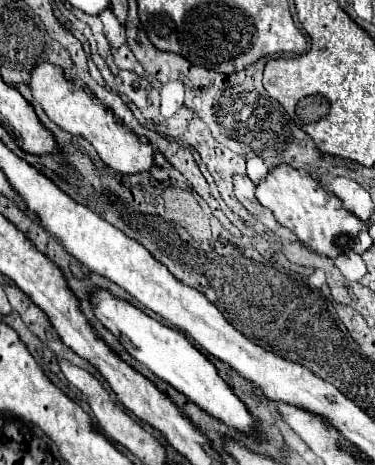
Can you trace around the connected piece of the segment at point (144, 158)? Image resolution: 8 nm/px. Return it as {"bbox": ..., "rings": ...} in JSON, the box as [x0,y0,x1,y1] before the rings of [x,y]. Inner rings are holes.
{"bbox":[31,63,153,173],"rings":[[[41,63],[31,73],[31,89],[35,101],[43,107],[45,115],[53,119],[55,125],[59,125],[63,131],[71,135],[85,137],[99,153],[101,161],[109,165],[111,169],[119,173],[141,173],[149,171],[153,167],[153,147],[151,143],[141,141],[129,127],[121,125],[111,109],[101,105],[95,97],[87,95],[81,87],[75,87],[73,81],[69,81],[63,75],[63,69],[53,63]]]}

